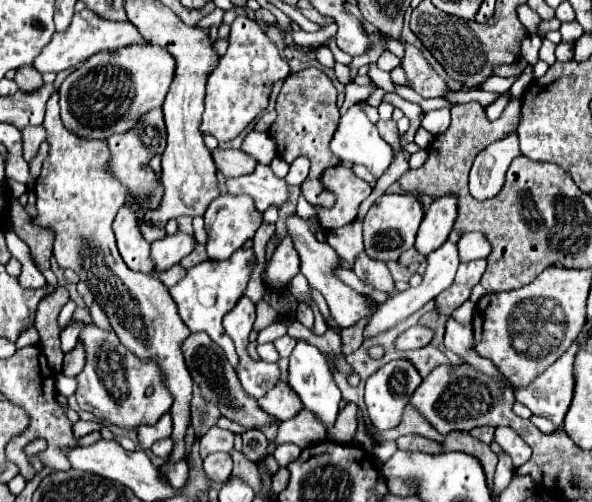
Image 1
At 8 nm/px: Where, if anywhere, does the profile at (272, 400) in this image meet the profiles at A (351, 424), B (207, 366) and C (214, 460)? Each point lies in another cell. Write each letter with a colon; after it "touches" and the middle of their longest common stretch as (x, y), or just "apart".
A: apart
B: touches (267, 412)
C: apart

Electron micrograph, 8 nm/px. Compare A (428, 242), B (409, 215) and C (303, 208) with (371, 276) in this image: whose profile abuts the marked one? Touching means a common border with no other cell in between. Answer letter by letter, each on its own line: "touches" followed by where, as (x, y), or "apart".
A: apart
B: touches (374, 258)
C: apart

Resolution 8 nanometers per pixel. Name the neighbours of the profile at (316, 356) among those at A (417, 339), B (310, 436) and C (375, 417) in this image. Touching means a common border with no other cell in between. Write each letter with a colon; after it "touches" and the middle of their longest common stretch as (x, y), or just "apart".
A: apart
B: touches (316, 416)
C: apart

